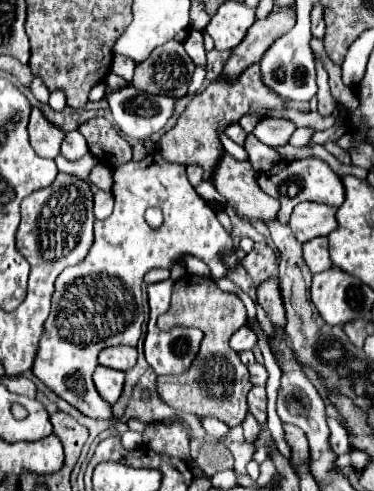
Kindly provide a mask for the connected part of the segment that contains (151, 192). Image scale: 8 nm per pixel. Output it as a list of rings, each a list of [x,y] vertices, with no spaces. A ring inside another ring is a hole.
[[[150,154],[140,162],[126,162],[114,170],[112,194],[114,194],[114,212],[110,214],[110,218],[94,222],[94,244],[90,248],[90,254],[80,264],[62,270],[62,274],[56,278],[54,294],[52,294],[52,310],[48,320],[44,322],[44,332],[38,342],[38,354],[32,366],[34,376],[40,378],[52,392],[56,392],[68,404],[76,406],[82,414],[100,420],[110,418],[112,410],[110,404],[102,402],[102,398],[98,396],[92,382],[92,372],[98,366],[98,354],[102,348],[118,346],[118,344],[136,346],[144,322],[144,310],[142,310],[144,274],[152,268],[170,268],[172,262],[182,260],[186,254],[190,254],[204,260],[210,266],[210,276],[214,280],[220,280],[226,276],[226,268],[220,262],[220,256],[232,248],[230,234],[218,222],[212,206],[196,194],[194,186],[186,178],[186,166],[182,164],[166,162],[162,156],[150,158]],[[150,206],[156,206],[164,212],[164,224],[158,230],[152,230],[144,220],[144,212]]]

